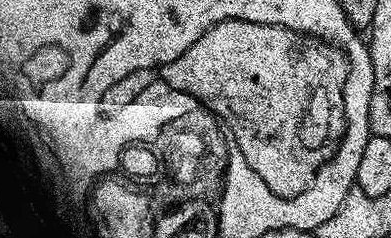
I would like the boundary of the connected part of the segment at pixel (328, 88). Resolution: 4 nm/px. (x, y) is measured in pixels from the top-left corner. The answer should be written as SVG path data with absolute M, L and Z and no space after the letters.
M229 19L212 25L212 29L208 29L208 33L204 33L195 43L188 45L188 49L184 49L184 53L180 53L180 57L176 57L176 61L168 61L164 64L160 68L160 79L161 82L172 85L172 89L180 89L180 93L188 93L192 97L196 97L208 110L215 111L226 123L236 150L244 153L244 161L248 161L248 165L252 165L252 169L256 169L260 181L264 181L277 195L291 199L293 195L304 193L308 189L308 185L312 185L312 181L318 175L318 170L325 167L334 158L336 149L342 143L342 134L346 131L345 82L348 81L349 68L346 55L339 47L326 43L322 39L315 39L313 35L301 35L299 31L290 31L287 27L280 25L249 23L248 21L235 22L235 20Z

